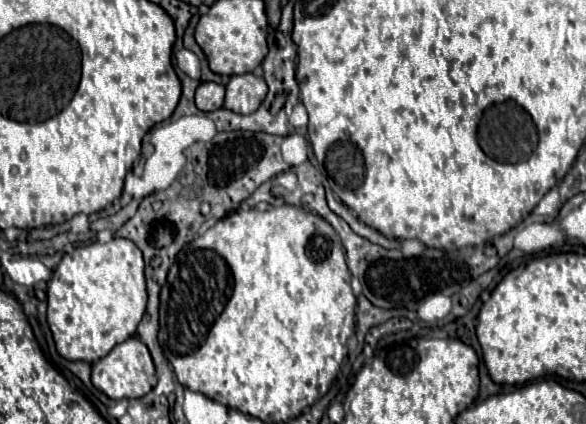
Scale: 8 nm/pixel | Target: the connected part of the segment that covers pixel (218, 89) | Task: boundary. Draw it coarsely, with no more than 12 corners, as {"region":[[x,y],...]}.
{"region":[[201,83],[195,103],[201,111],[221,109],[225,87]]}

